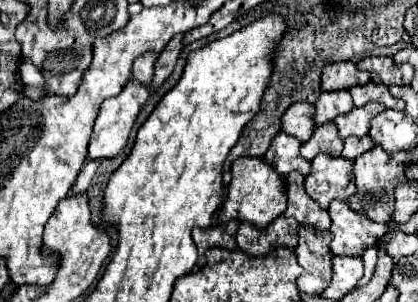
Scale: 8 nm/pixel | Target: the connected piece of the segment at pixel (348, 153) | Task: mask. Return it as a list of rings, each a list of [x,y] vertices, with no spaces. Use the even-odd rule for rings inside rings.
[[[364,135],[364,137],[348,137],[348,139],[344,141],[344,151],[342,151],[342,155],[344,155],[346,159],[356,159],[358,155],[370,151],[374,145],[376,145],[376,143],[374,143],[368,135]]]

